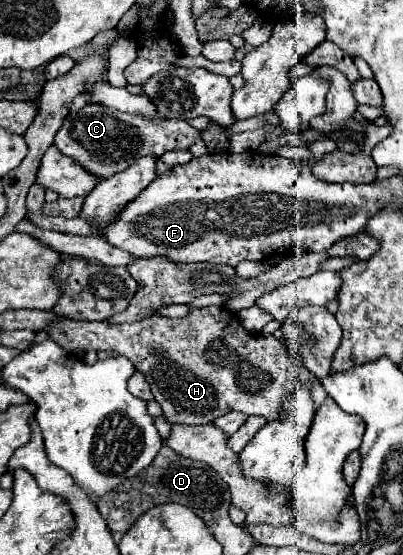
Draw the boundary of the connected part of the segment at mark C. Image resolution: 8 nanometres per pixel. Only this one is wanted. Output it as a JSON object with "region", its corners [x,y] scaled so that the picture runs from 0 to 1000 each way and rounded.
{"region":[[[226,184],[211,195],[201,195],[196,202],[181,202],[181,205],[171,205],[171,213],[156,216],[156,227],[136,241],[132,259],[156,281],[176,281],[211,306],[221,306],[231,317],[241,317],[246,324],[261,324],[261,321],[300,310],[305,303],[320,303],[325,292],[335,292],[350,281],[390,281],[395,285],[414,270],[459,270],[484,252],[499,252],[499,234],[474,231],[464,220],[449,220],[449,216],[365,216],[355,209],[315,209],[315,205],[285,202],[280,195],[266,195],[256,187]]]}

